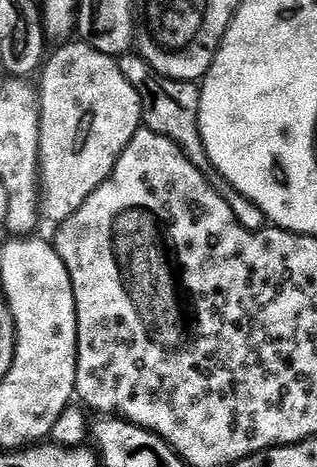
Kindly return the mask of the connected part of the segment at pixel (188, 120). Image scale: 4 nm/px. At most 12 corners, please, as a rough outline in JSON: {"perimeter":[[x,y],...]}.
{"perimeter":[[122,56],[141,100],[144,128],[171,139],[189,161],[208,162],[200,88]]}

